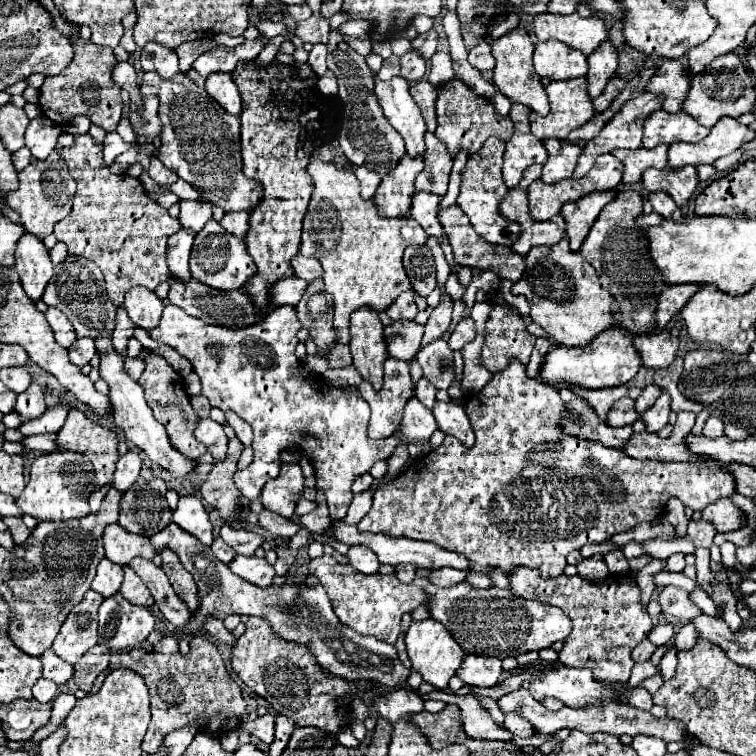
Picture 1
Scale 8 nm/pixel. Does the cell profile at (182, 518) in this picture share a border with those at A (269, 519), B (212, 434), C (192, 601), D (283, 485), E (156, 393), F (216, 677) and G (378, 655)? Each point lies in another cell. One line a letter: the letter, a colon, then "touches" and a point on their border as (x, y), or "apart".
A: apart
B: apart
C: apart
D: apart
E: apart
F: apart
G: touches (190, 534)

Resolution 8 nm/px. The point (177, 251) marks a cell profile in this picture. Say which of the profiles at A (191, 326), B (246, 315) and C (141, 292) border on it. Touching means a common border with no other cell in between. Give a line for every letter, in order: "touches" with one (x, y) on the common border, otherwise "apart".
A: apart
B: touches (180, 280)
C: apart

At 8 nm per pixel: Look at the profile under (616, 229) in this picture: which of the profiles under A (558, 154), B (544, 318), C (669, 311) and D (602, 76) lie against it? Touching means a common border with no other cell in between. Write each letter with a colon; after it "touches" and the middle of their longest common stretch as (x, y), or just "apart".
A: apart
B: touches (600, 282)
C: touches (656, 308)
D: apart

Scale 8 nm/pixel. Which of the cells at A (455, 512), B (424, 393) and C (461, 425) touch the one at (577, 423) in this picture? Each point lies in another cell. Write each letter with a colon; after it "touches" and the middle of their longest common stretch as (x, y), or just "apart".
A: touches (579, 437)
B: apart
C: apart

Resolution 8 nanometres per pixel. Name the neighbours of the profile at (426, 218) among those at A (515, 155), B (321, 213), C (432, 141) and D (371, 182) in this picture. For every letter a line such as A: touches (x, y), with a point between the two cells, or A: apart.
A: apart
B: touches (417, 222)
C: touches (429, 191)
D: apart

